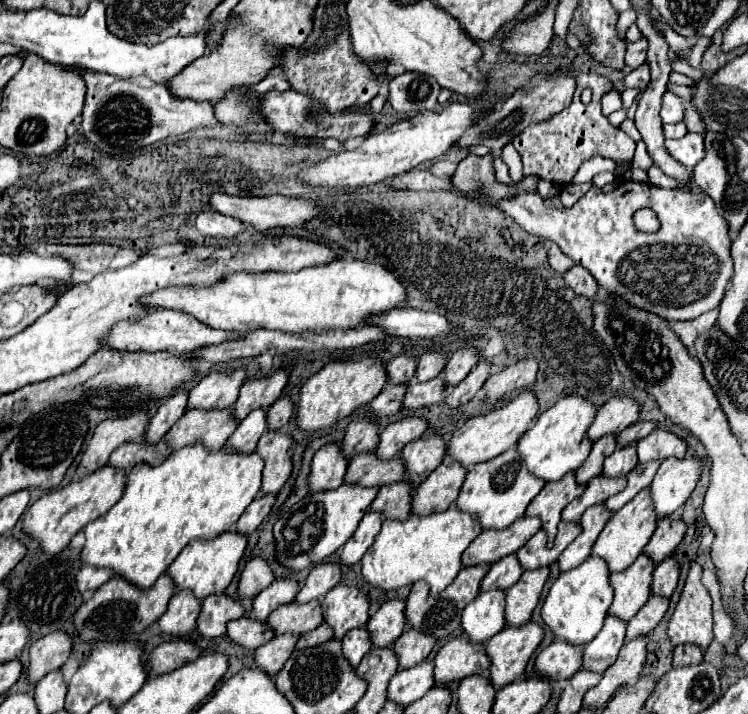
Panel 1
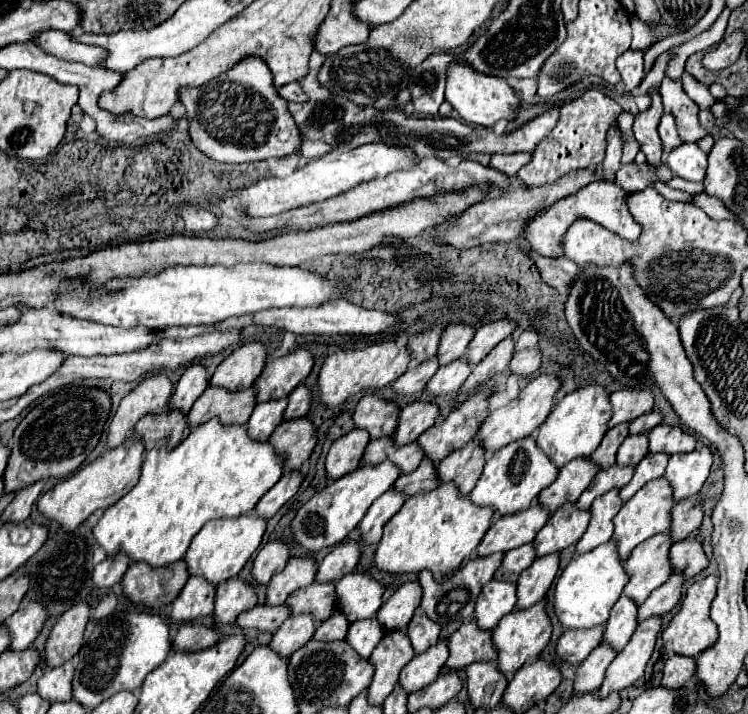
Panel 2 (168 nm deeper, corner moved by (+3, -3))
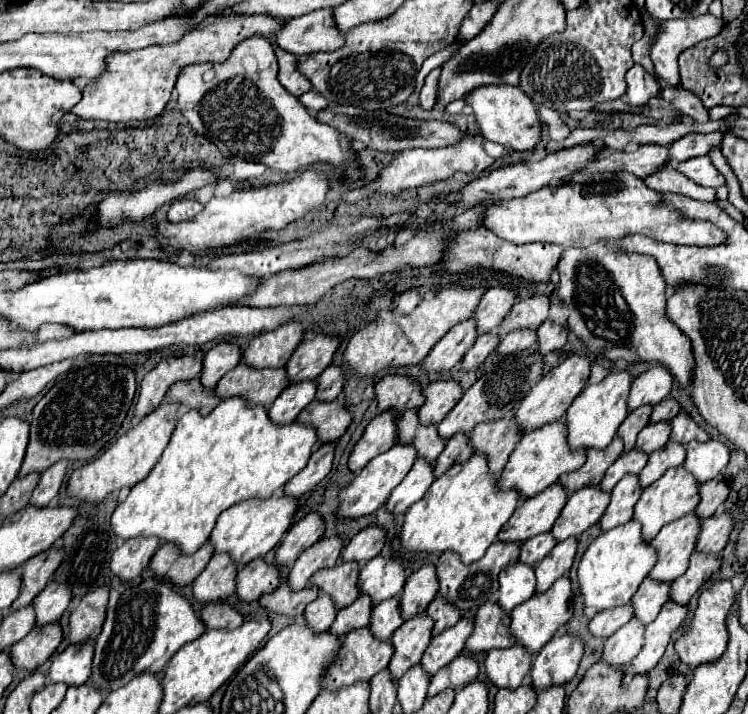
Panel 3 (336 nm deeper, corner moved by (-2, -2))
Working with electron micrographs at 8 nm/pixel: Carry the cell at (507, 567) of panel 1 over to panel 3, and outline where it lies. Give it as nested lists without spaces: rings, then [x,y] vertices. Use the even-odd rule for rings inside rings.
[[[544,532],[544,534],[538,534],[538,536],[532,536],[528,538],[524,544],[522,544],[522,554],[520,554],[520,560],[524,564],[536,564],[540,562],[558,542],[554,540],[554,536],[550,532]]]

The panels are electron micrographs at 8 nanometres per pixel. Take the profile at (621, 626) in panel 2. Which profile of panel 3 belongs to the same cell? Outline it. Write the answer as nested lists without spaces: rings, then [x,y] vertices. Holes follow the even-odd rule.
[[[646,578],[632,598],[634,616],[650,624],[658,616],[658,610],[662,610],[662,606],[668,602],[668,598],[670,598],[670,582]]]

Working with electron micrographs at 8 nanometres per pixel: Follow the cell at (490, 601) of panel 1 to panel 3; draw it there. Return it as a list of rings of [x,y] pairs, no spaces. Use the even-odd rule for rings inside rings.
[[[516,562],[506,570],[502,570],[498,580],[500,580],[498,604],[506,612],[512,612],[514,606],[526,602],[536,592],[534,566],[528,566],[524,562]]]

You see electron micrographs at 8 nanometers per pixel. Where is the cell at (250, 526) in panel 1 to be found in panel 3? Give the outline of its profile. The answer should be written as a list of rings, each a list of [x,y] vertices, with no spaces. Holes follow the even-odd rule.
[[[324,442],[322,446],[318,446],[312,456],[310,462],[306,464],[306,468],[302,472],[298,472],[286,486],[284,492],[288,496],[302,496],[304,492],[312,490],[322,478],[328,476],[328,472],[332,470],[332,462],[334,462],[334,450],[336,450],[336,442]]]

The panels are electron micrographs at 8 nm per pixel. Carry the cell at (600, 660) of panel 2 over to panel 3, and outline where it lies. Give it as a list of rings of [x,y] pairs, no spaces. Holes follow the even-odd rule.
[[[632,618],[626,626],[614,632],[604,646],[604,660],[612,664],[628,664],[644,646],[644,624]]]

